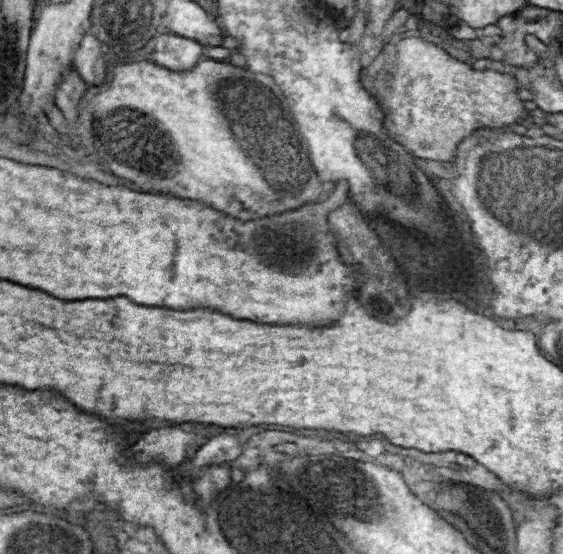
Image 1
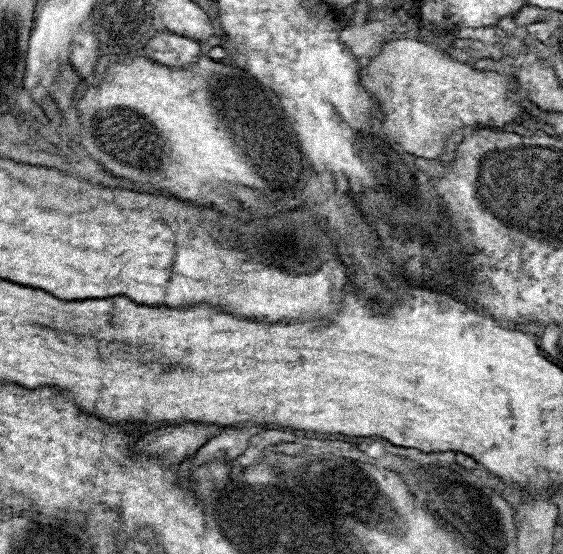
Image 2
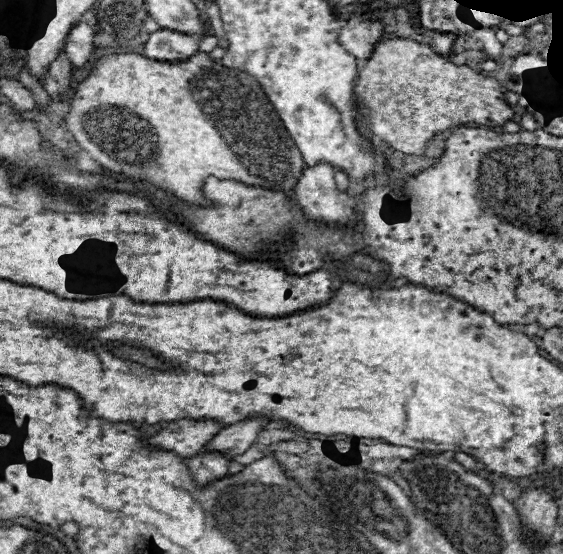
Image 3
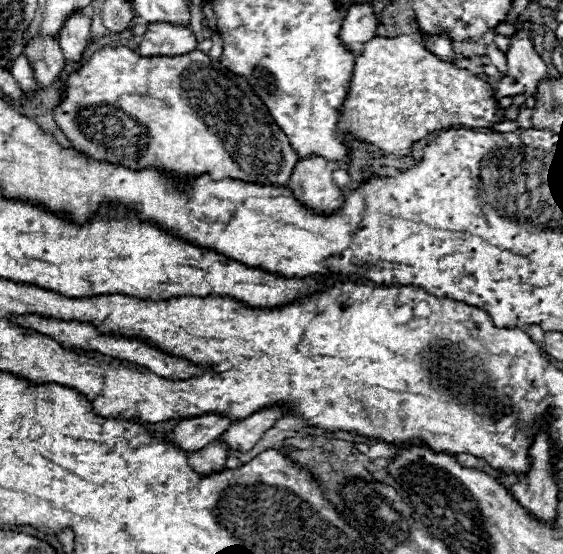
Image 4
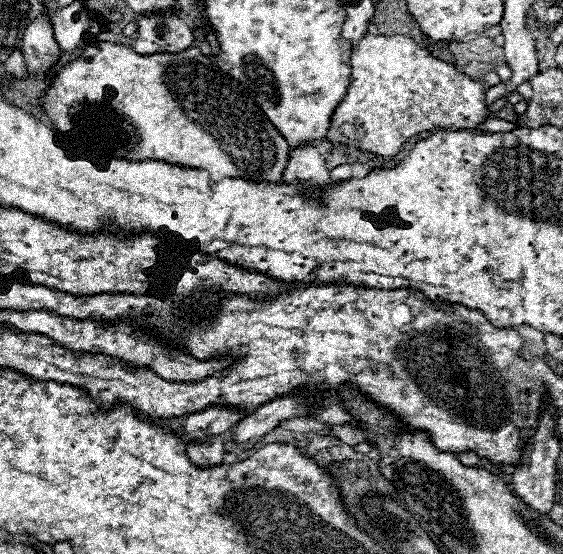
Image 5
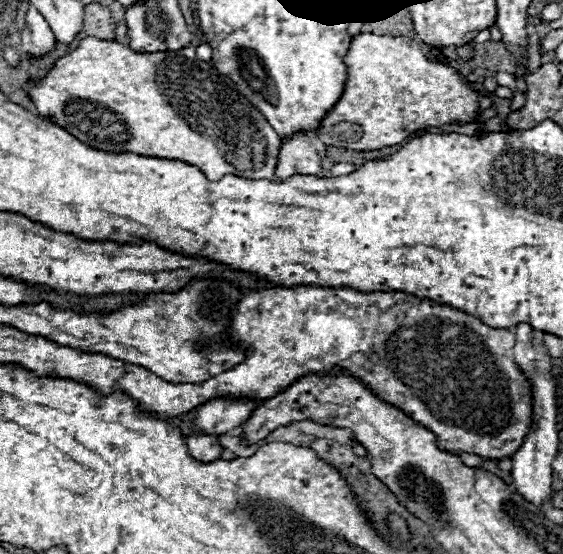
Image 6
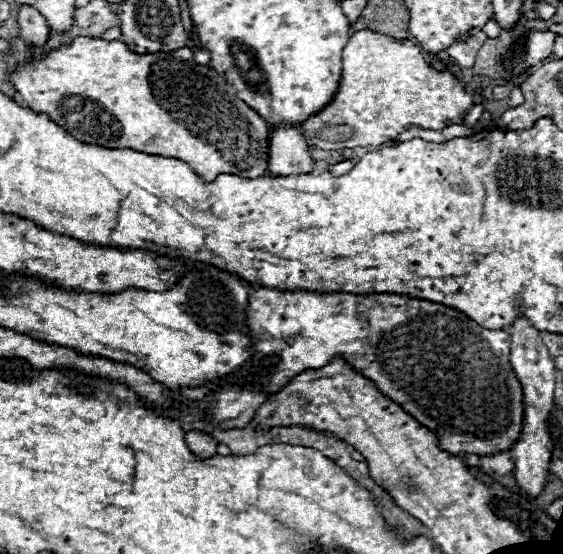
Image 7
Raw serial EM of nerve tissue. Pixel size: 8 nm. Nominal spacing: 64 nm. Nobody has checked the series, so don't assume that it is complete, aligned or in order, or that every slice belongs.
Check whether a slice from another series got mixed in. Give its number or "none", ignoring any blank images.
none

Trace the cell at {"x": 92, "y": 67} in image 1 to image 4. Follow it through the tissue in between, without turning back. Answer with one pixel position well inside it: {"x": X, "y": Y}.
{"x": 73, "y": 37}

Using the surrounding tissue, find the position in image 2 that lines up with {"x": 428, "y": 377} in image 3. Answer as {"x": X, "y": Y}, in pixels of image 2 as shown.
{"x": 428, "y": 377}

